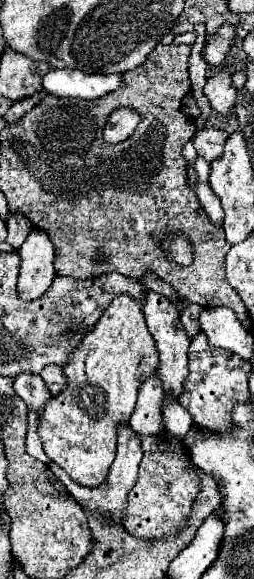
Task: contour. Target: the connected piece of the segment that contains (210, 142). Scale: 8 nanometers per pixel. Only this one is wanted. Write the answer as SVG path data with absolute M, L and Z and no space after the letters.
M206 127L200 129L194 137L194 149L200 157L204 157L208 163L212 163L216 157L220 157L222 149L224 149L224 141L226 141L228 133L224 129L216 129L216 127Z

